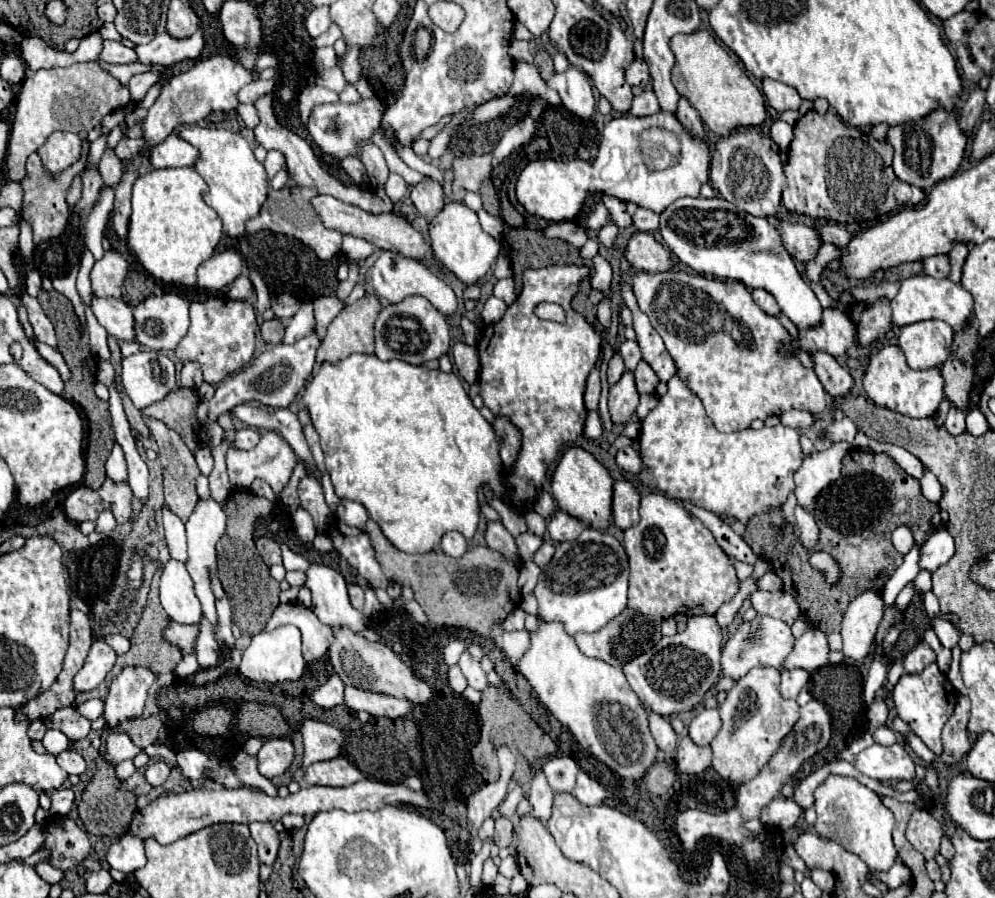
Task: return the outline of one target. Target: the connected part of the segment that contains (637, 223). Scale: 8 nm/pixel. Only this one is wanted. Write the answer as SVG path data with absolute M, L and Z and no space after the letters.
M637 208L637 212L633 214L633 226L639 232L653 232L659 228L659 214L655 214L653 210Z

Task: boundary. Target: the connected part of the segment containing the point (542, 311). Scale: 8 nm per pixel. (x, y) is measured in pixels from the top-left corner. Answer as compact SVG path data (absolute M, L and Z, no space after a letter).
M541 302L541 304L537 304L535 314L537 314L539 318L543 318L543 320L553 320L553 322L563 322L563 320L565 320L565 310L563 310L559 304Z

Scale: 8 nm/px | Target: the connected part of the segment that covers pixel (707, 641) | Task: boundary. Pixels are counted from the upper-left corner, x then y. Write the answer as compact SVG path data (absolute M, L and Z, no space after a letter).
M689 616L685 632L677 632L675 636L663 636L653 646L653 650L647 650L641 656L629 660L623 666L623 674L627 676L633 692L653 712L661 716L687 712L701 704L705 692L709 692L719 680L721 642L723 632L717 626L715 616Z

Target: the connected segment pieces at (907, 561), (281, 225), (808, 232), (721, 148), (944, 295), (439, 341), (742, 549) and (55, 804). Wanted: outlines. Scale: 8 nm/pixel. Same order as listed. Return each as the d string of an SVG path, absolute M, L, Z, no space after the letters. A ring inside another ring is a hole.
M915 544L915 546L911 548L911 552L903 558L903 564L901 564L901 566L893 572L893 576L887 580L887 584L885 584L885 588L883 588L883 600L885 600L887 606L893 606L897 594L919 574L919 570L921 570L919 564L917 564L917 560L919 560L919 550L921 550L921 546Z
M297 186L297 188L283 188L279 192L269 190L269 196L267 196L265 204L261 206L261 212L255 218L251 218L251 220L245 222L247 234L255 234L259 230L273 230L277 234L287 234L287 236L293 236L293 238L301 240L309 248L313 248L319 260L331 260L341 250L341 238L343 238L343 234L337 232L337 230L325 228L317 220L315 212L313 212L313 208L309 204L309 200L315 194L317 194L315 188L301 188L301 186Z
M779 220L777 230L779 230L779 236L781 236L785 250L795 260L807 262L817 254L821 240L817 238L813 228L809 228L805 224L793 224L789 220Z
M739 128L729 136L723 136L715 142L711 154L711 186L719 196L743 212L753 216L771 218L777 214L781 204L781 192L785 188L783 166L779 160L779 146L765 136L759 128Z
M919 274L901 282L899 294L891 300L891 308L893 308L893 324L899 328L935 318L947 322L953 330L957 330L961 328L961 324L965 324L965 320L969 320L969 316L973 316L973 298L969 296L969 292L965 292L961 284L953 284L949 278L937 280L933 276Z
M407 296L405 300L397 302L397 304L387 304L377 318L375 324L375 356L379 360L405 360L409 364L423 364L427 360L437 360L439 356L447 354L449 350L449 326L445 322L445 316L423 296ZM397 316L397 318L415 318L419 322L417 330L405 330L405 328L397 328L397 326L387 326L387 322Z
M681 500L681 502L683 502L683 506L685 506L693 516L697 516L697 518L713 532L717 544L719 544L729 556L735 556L737 560L743 560L743 562L747 562L747 564L755 564L757 556L755 556L753 550L745 544L745 540L743 540L739 534L733 532L731 526L723 524L713 512L705 510L705 508L699 508L699 506L695 506L695 504L689 502L689 500Z
M57 788L49 796L51 796L51 810L49 812L55 816L67 816L73 806L73 798L75 798L73 792L67 788Z

